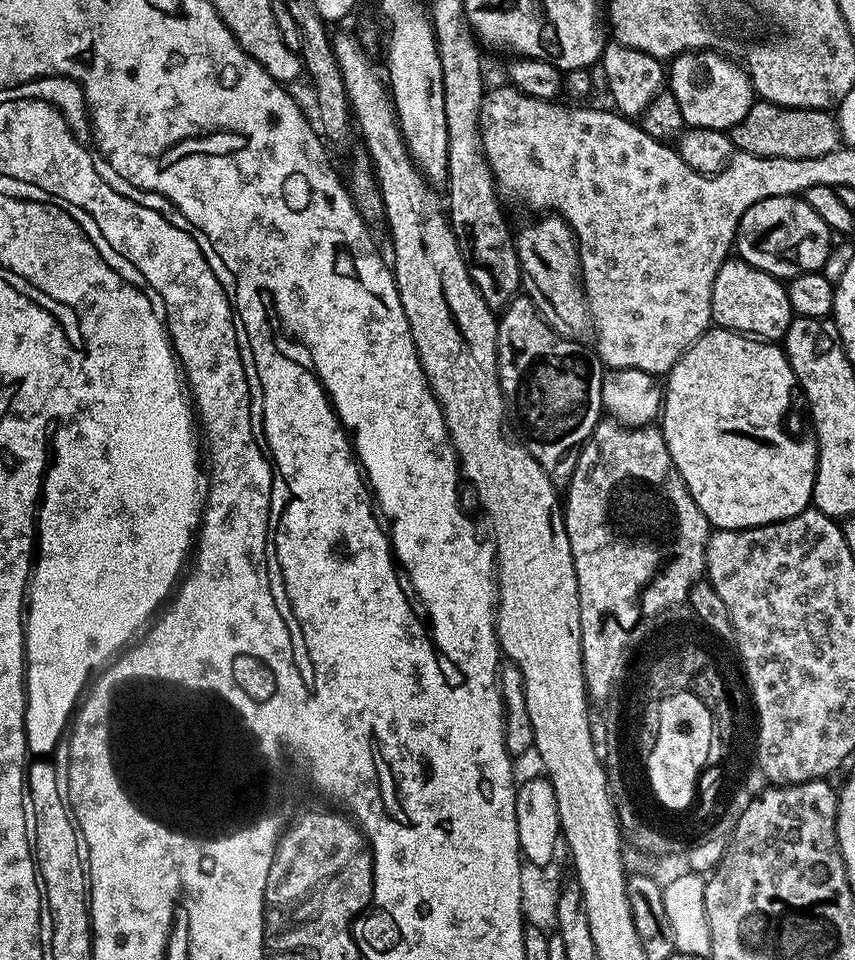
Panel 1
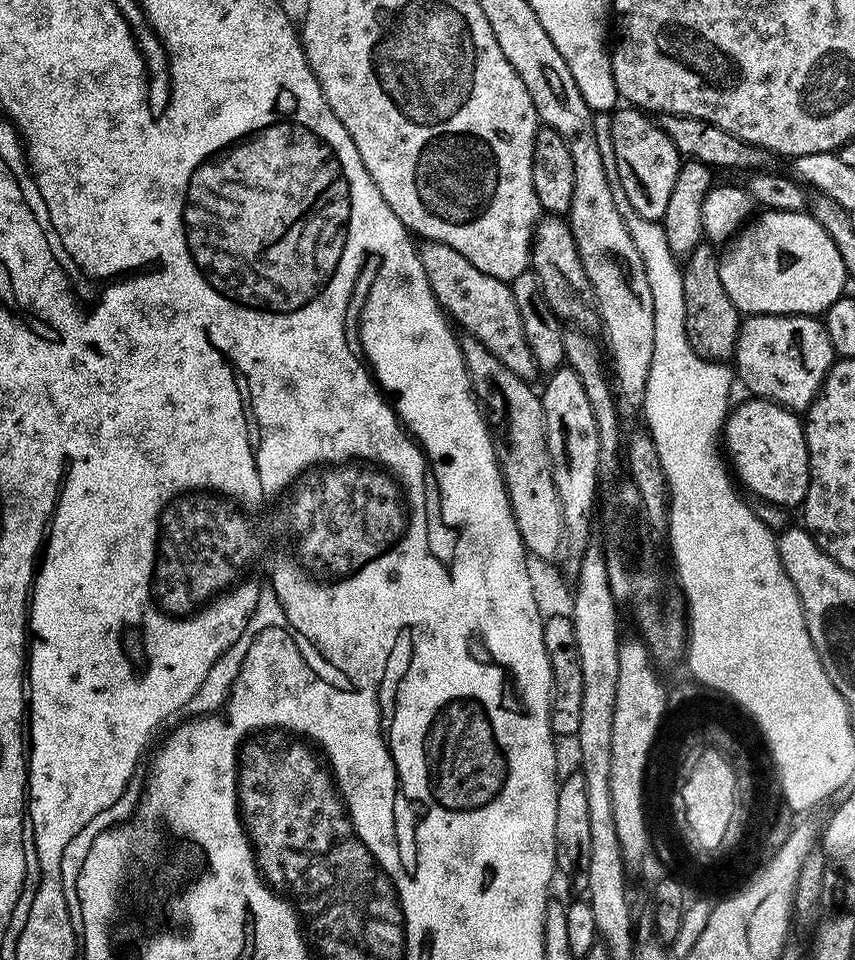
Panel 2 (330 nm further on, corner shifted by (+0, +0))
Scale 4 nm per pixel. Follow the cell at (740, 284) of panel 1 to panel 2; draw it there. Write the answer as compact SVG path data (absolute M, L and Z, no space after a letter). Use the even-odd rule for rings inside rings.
M748 316L740 325L734 372L753 397L807 410L837 359L823 319L816 316Z

